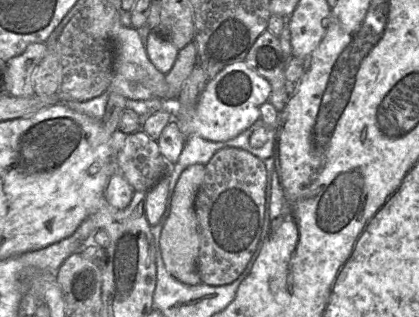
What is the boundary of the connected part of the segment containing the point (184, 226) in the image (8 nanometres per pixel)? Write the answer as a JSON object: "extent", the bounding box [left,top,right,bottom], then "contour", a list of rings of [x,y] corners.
{"extent":[159,164,205,285],"contour":[[[193,164],[180,175],[171,197],[170,213],[163,225],[159,245],[167,271],[186,285],[201,283],[199,273],[199,232],[195,197],[205,177],[205,165]]]}

